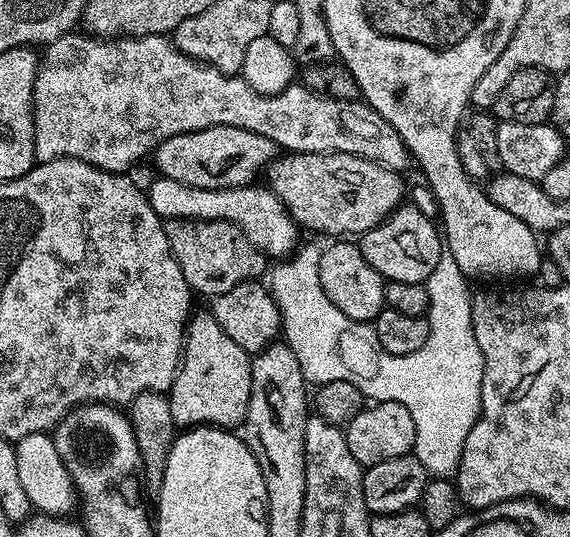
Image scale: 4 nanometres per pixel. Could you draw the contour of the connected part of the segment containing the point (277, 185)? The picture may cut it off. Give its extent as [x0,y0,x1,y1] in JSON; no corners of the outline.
[267,152,407,238]

